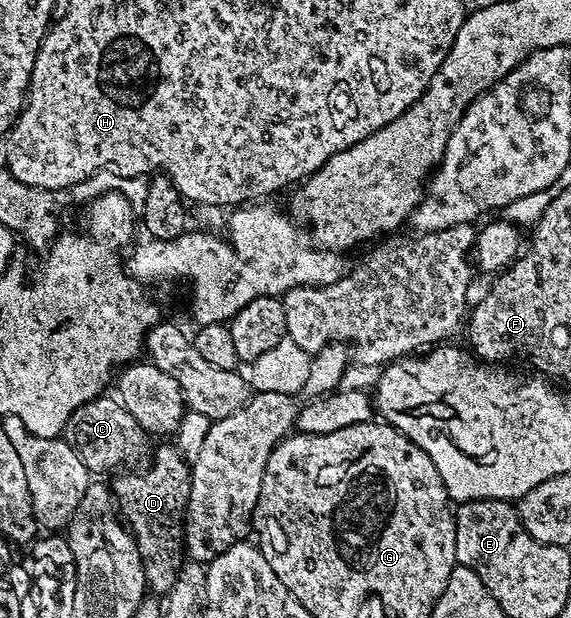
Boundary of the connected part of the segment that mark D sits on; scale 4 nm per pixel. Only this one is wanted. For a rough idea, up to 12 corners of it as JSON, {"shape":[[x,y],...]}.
{"shape":[[159,446],[112,480],[145,566],[168,593],[183,566],[190,460]]}

